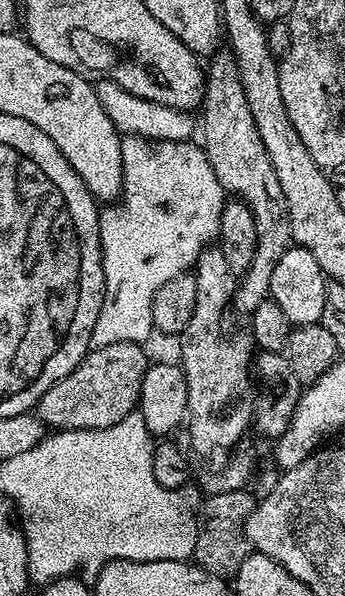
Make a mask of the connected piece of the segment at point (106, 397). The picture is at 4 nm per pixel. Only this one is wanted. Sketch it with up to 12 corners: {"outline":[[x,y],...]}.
{"outline":[[93,346],[34,408],[45,428],[104,431],[137,410],[150,358]]}

